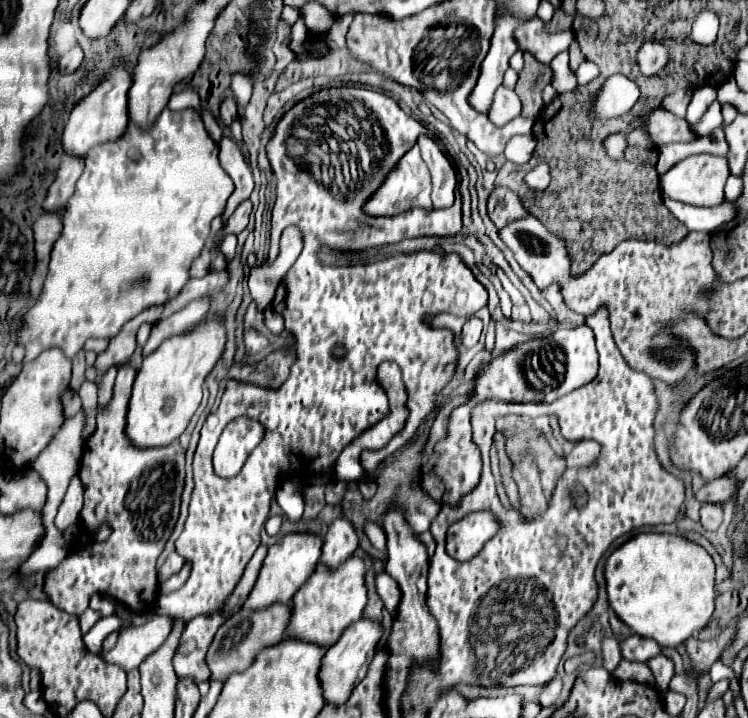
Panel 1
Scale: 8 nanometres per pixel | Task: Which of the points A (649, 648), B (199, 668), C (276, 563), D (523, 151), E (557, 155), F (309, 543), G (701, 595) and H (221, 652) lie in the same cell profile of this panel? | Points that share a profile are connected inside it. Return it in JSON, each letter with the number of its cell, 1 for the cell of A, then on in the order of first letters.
{"A":1,"B":2,"C":3,"D":4,"E":5,"F":3,"G":6,"H":7}

